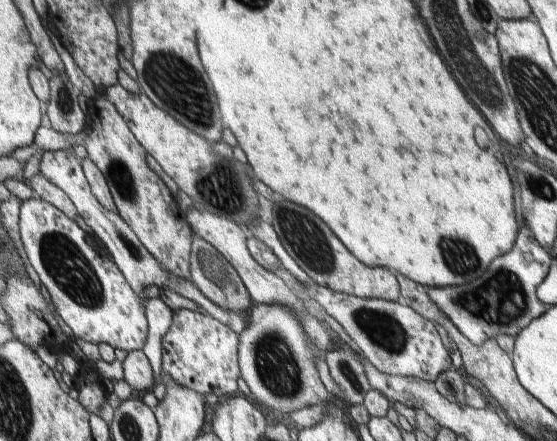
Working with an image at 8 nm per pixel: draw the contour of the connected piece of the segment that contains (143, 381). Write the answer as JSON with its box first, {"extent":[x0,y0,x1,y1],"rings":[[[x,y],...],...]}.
{"extent":[122,350,156,396],"rings":[[[142,350],[128,352],[127,357],[122,362],[122,366],[124,379],[134,389],[137,396],[153,390],[156,385],[154,372],[148,356]]]}

